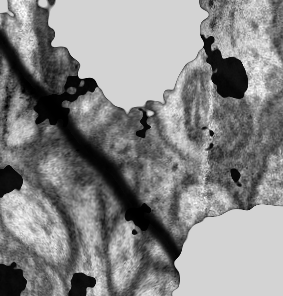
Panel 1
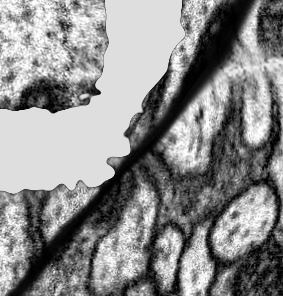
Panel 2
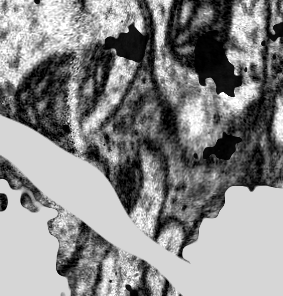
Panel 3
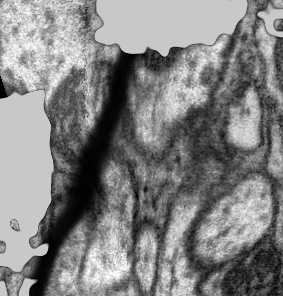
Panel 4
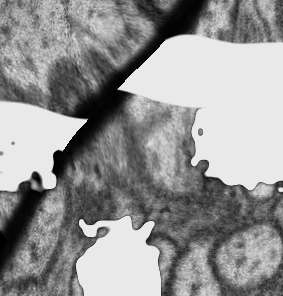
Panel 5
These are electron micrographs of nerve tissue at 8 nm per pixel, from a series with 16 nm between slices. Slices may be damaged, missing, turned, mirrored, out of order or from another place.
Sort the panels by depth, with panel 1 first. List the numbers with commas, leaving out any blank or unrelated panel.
1, 4, 3, 5, 2

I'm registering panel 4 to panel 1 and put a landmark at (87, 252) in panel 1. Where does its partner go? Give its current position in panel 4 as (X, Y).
(176, 248)

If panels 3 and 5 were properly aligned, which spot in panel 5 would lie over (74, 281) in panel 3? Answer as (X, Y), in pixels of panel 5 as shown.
(55, 282)

